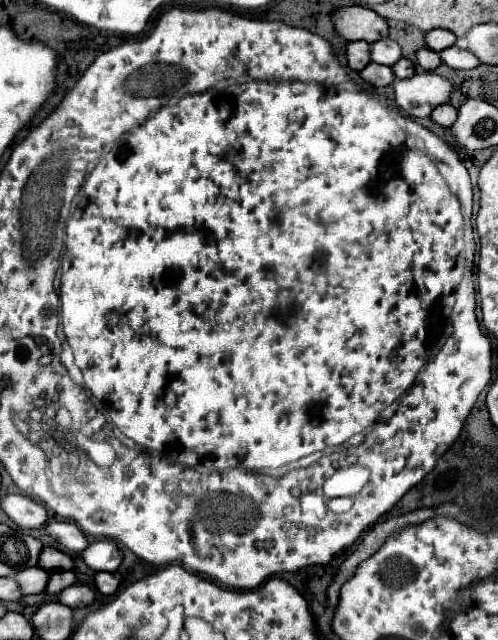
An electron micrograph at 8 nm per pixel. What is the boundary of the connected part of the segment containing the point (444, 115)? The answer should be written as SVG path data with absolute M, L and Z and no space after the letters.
M442 104L438 108L434 108L434 112L430 114L430 118L440 124L440 126L452 126L454 118L456 118L456 108L450 104Z

